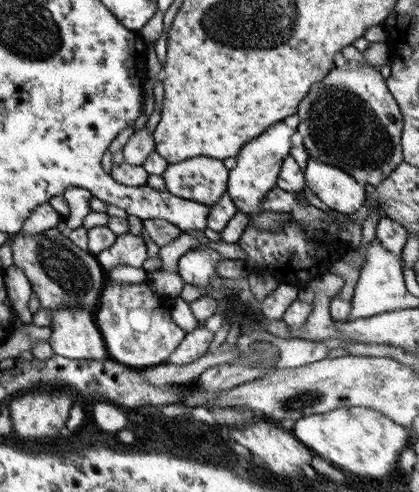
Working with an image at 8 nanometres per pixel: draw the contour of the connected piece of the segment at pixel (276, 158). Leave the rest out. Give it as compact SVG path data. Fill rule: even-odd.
M298 115L288 116L282 122L276 122L270 128L266 128L258 138L250 140L244 148L239 150L235 156L238 159L238 164L230 170L227 182L228 196L237 206L238 211L247 215L262 212L260 203L263 203L266 195L277 186L282 162L289 155L298 124L300 124Z

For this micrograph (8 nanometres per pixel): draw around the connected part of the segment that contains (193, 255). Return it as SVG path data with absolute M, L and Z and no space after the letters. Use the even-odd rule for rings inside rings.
M215 249L190 250L181 256L177 262L177 273L185 283L205 288L212 277L220 277L217 274L217 264L226 259Z

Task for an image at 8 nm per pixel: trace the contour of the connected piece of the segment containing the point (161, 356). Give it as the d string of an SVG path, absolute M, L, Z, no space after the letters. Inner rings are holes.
M105 276L103 289L99 298L99 305L94 310L95 323L98 330L102 333L104 344L110 358L128 367L143 369L155 367L156 365L166 364L170 355L176 350L176 347L182 342L185 330L182 330L171 319L170 311L172 310L174 299L160 297L150 287L147 280L138 284L119 284L117 281Z

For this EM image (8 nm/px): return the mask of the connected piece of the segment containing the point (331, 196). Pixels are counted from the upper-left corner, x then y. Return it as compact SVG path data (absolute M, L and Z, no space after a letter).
M310 157L303 172L305 188L309 188L327 208L352 214L365 204L364 187L340 168Z

